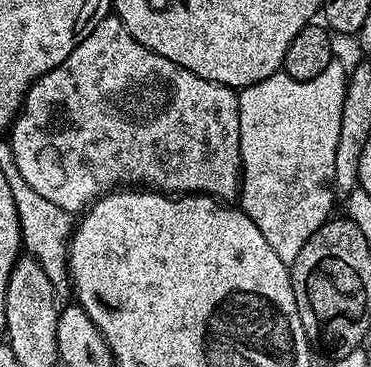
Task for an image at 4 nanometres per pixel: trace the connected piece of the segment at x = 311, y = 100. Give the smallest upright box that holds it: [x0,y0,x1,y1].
[238,58,347,266]

